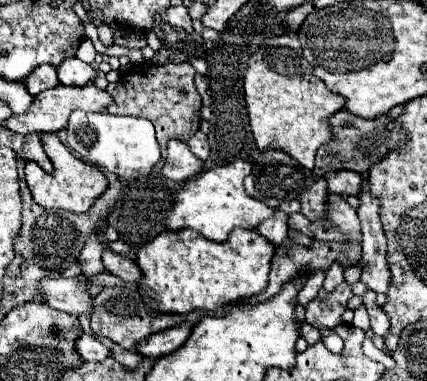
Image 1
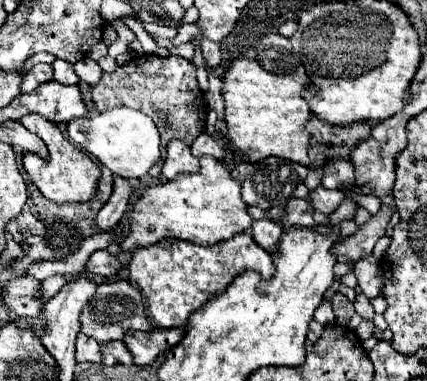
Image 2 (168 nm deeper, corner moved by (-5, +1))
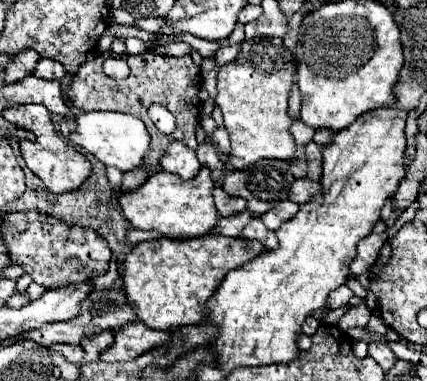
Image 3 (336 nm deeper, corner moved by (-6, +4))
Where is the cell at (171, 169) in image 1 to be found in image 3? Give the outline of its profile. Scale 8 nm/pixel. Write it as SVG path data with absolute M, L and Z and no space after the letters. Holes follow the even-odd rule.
M172 142L166 152L162 154L160 160L162 170L166 172L174 172L184 180L190 180L192 176L196 176L196 172L202 168L202 164L196 158L196 152L190 150L186 144L182 142Z

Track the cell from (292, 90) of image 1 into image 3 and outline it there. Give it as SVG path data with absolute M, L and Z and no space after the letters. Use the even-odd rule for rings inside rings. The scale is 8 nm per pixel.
M282 38L244 40L238 58L218 70L218 94L214 96L214 104L222 110L224 126L232 142L230 162L236 170L244 170L262 158L294 158L296 144L288 130L292 124L288 118L288 92L292 82L292 54Z

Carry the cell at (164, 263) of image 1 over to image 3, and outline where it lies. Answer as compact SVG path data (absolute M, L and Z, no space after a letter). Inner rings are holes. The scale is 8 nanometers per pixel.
M212 234L188 240L160 238L140 242L122 264L128 304L132 304L132 310L148 328L172 330L176 326L202 324L204 312L208 312L206 304L212 298L212 292L222 284L224 276L256 258L262 250L264 246L256 240Z

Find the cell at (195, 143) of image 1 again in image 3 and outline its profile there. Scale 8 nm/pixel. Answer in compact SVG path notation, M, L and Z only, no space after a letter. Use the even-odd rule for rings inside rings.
M206 140L206 142L202 142L202 144L198 146L196 154L198 154L200 164L204 164L204 166L210 168L212 180L214 180L214 182L220 182L220 180L222 180L222 174L220 174L220 172L222 172L222 162L220 162L220 158L218 158L216 146Z

